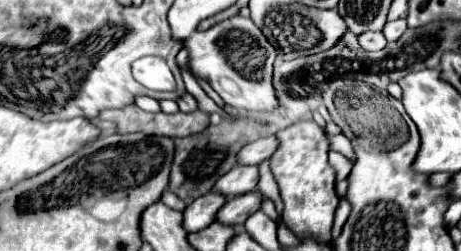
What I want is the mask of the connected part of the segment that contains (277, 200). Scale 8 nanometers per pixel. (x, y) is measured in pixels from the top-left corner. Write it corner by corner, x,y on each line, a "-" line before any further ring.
262,161
262,163
258,165
258,167
262,167
262,175
260,175
260,183
258,183
258,187
262,189
262,193
266,193
266,195
274,201
276,211
281,219
284,205
280,195
278,195
278,185
274,183
274,177
264,177
264,173
266,173
266,165
268,165
268,161

